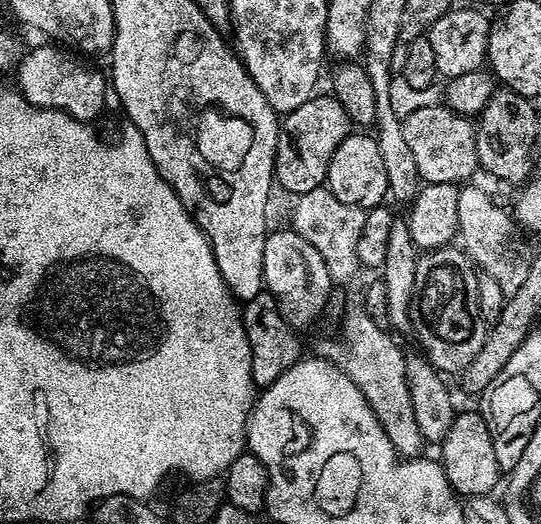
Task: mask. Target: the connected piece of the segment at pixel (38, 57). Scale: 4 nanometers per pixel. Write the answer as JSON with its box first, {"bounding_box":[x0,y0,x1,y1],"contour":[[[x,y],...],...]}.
{"bounding_box":[16,44,108,122],"contour":[[[48,44],[30,50],[16,65],[20,94],[31,107],[52,108],[63,111],[76,120],[93,122],[104,107],[106,91],[108,95],[107,76],[79,63],[73,54],[63,48]]]}

